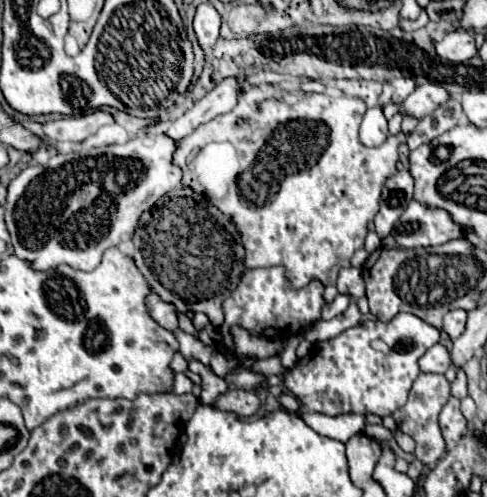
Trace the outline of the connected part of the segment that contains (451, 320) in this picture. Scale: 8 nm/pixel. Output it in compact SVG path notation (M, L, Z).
M453 309L449 311L445 317L443 317L443 331L451 337L451 339L457 339L463 329L465 329L465 319L467 319L467 311L463 309Z

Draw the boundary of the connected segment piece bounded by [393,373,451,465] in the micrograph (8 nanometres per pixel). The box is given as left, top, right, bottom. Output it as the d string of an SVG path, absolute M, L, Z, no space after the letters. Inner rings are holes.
M421 373L421 375L415 379L413 387L411 387L411 393L409 393L407 403L405 403L401 409L397 409L397 411L393 413L393 417L395 417L395 421L397 421L397 427L399 427L403 433L407 433L407 435L411 435L411 437L415 439L415 443L417 443L417 447L415 447L415 457L421 459L425 465L437 463L439 457L443 457L443 453L445 453L445 441L443 441L443 437L441 437L441 431L439 431L437 415L439 415L439 411L443 409L443 405L447 403L449 397L451 397L451 395L449 395L449 383L447 383L447 379L445 379L443 375Z

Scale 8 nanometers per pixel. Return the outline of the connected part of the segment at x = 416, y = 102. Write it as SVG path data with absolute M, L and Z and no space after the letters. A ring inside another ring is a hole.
M421 85L399 105L399 113L403 117L423 119L425 115L433 113L447 99L449 99L449 93L443 87L439 87L439 85Z

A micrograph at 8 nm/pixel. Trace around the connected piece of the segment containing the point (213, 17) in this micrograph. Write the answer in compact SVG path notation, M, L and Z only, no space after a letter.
M209 1L201 3L197 7L197 15L195 15L193 27L195 27L195 33L197 33L197 39L199 39L201 47L205 51L209 51L217 43L219 27L221 27L221 15L217 13L217 9Z

